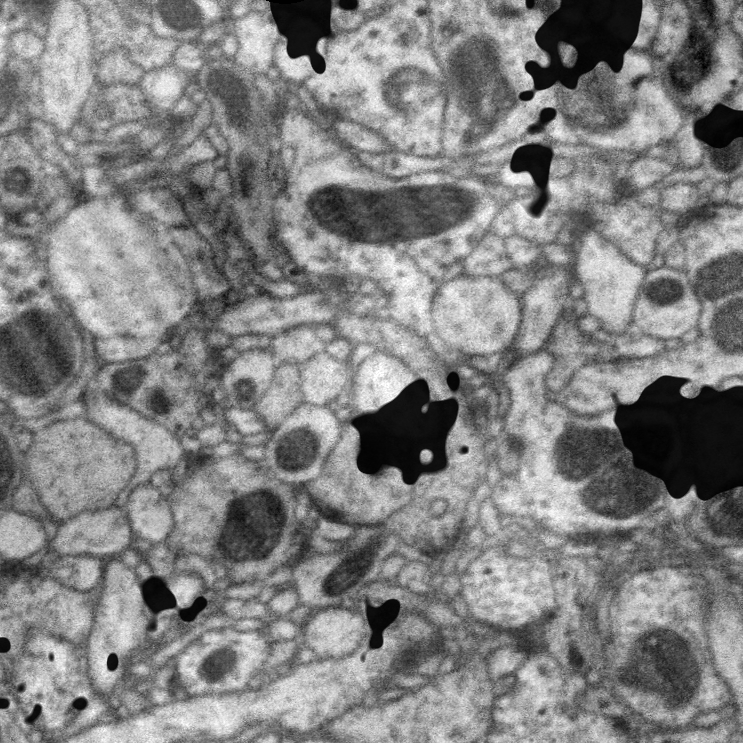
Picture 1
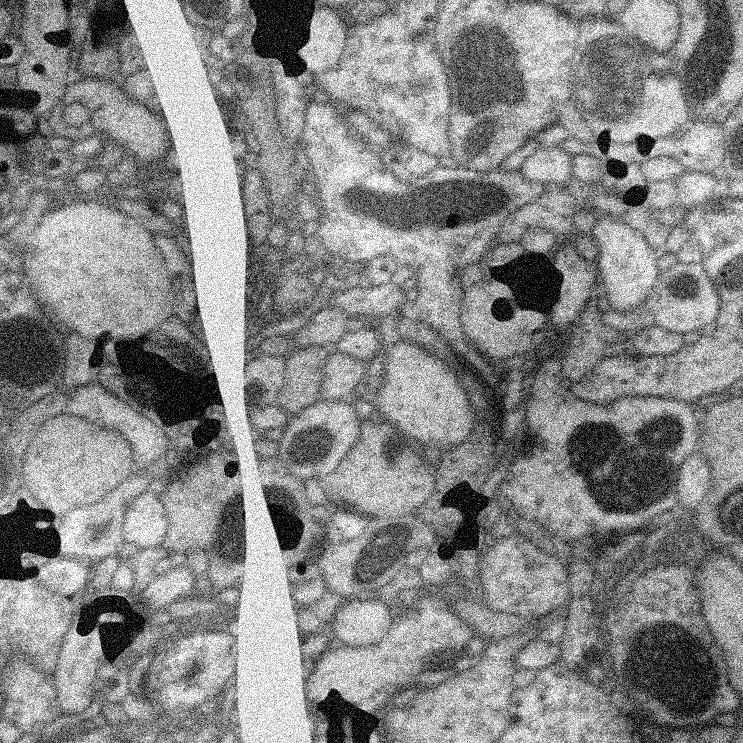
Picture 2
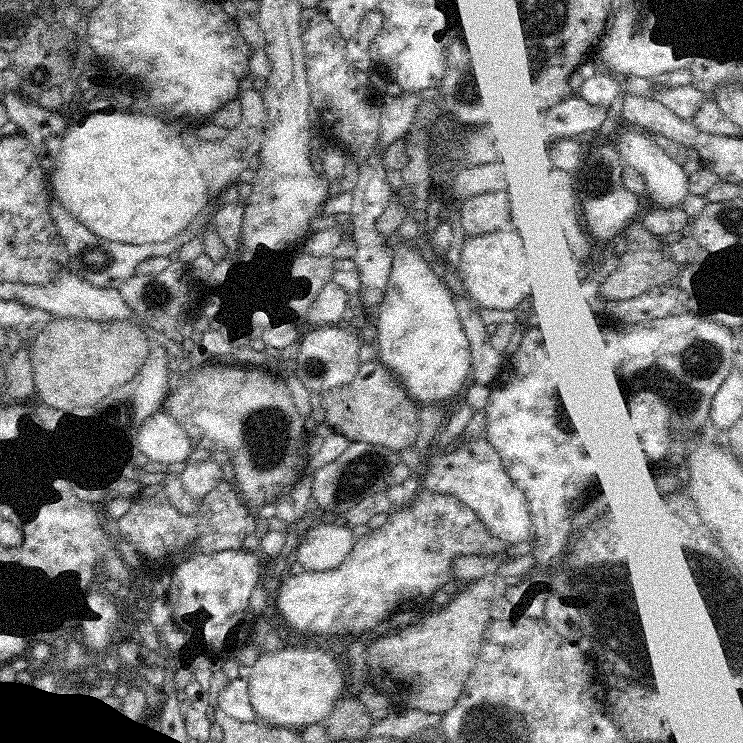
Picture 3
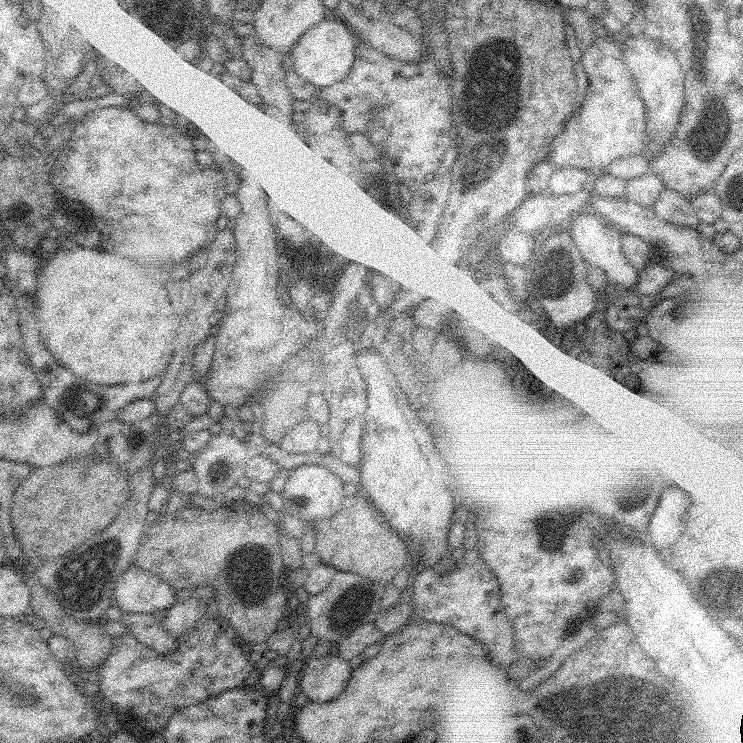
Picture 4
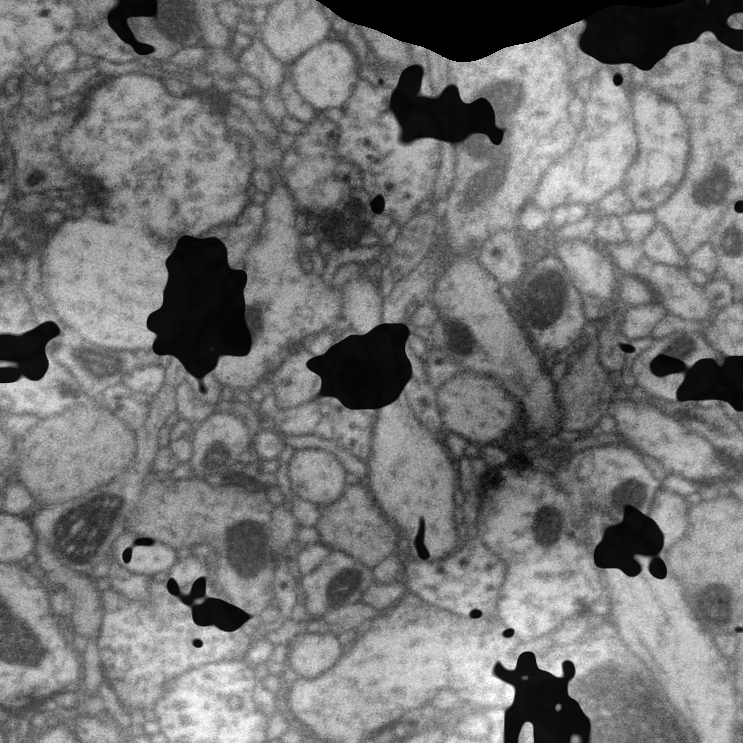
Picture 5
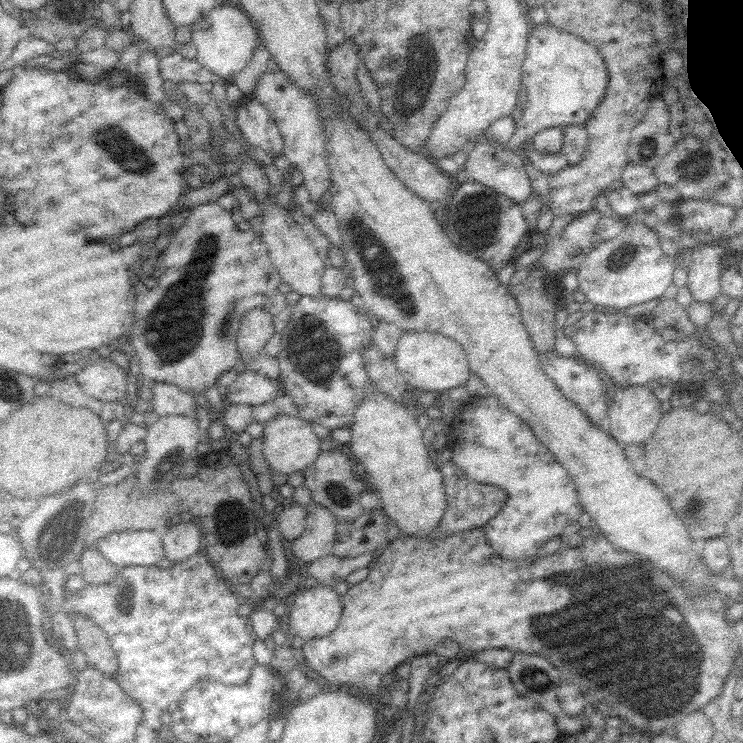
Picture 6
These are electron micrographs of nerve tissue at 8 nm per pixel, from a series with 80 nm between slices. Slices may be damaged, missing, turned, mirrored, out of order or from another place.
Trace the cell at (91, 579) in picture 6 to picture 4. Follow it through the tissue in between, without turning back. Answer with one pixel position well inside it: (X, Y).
(149, 632)

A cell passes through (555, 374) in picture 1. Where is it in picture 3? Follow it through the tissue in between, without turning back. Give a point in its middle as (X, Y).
(643, 266)

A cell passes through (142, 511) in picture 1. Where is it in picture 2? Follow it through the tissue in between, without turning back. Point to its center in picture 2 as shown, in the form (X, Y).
(145, 523)

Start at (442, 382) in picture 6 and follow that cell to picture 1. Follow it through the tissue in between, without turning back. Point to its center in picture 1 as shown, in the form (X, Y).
(475, 315)

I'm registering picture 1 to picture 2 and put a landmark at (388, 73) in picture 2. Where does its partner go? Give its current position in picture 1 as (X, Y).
(375, 76)

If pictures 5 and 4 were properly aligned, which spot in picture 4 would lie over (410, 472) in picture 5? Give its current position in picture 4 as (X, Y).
(411, 481)

